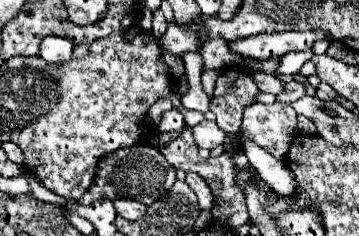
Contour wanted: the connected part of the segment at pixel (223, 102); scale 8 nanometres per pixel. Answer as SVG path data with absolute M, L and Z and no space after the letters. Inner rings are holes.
M225 68L222 75L216 81L216 89L210 101L210 111L216 115L216 123L220 129L224 129L226 133L238 133L240 131L240 123L242 123L242 111L244 107L248 107L250 103L254 103L254 95L258 93L256 83L250 79L250 72L243 71L240 68Z

